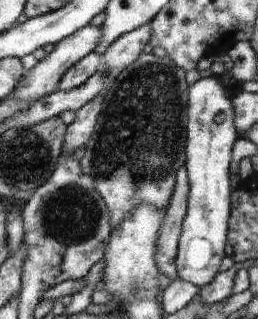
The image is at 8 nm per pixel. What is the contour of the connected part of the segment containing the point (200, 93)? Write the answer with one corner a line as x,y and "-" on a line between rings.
211,73
203,74
191,86
189,115
185,167
190,188
178,239
176,266
179,279
202,288
211,283
211,279
219,273
219,263
225,261
223,249
227,245
227,231
230,231
227,221
233,213
229,207
229,163
238,129
235,129
234,106

